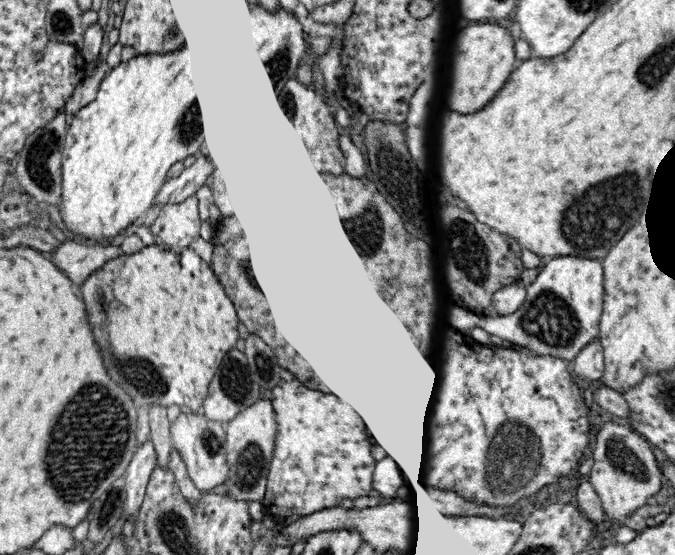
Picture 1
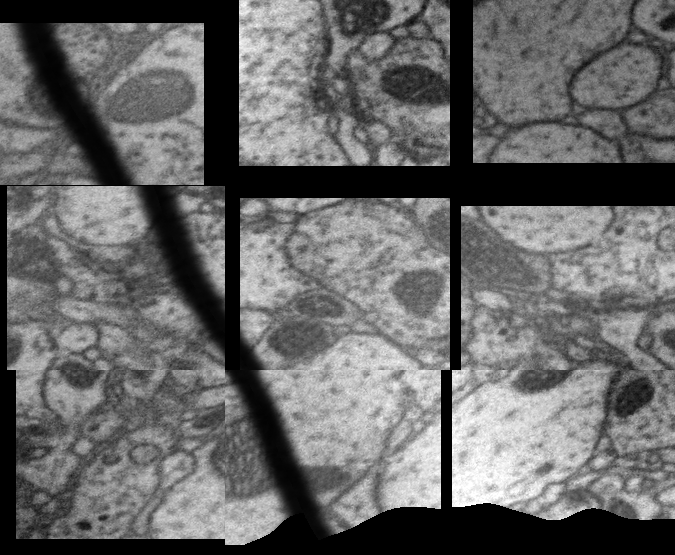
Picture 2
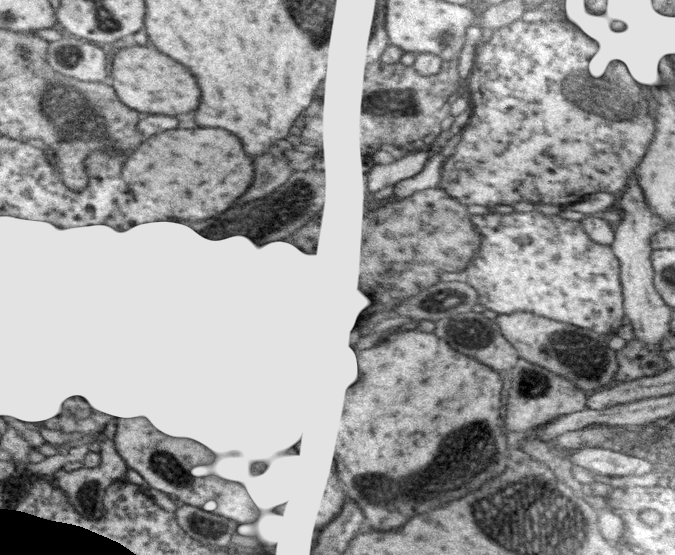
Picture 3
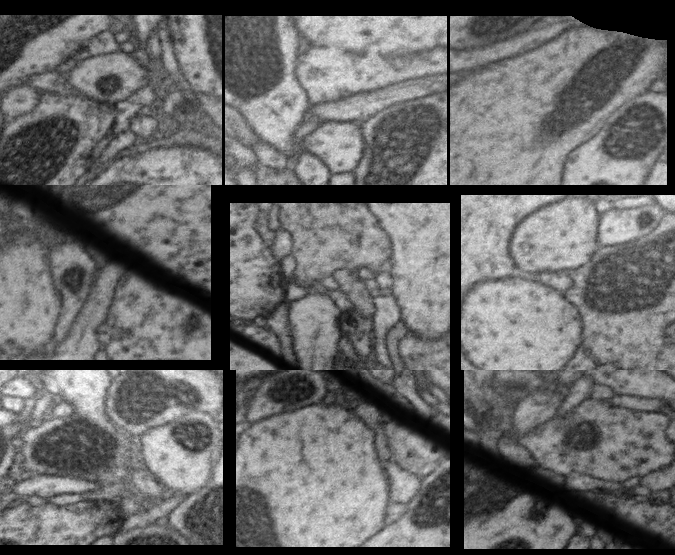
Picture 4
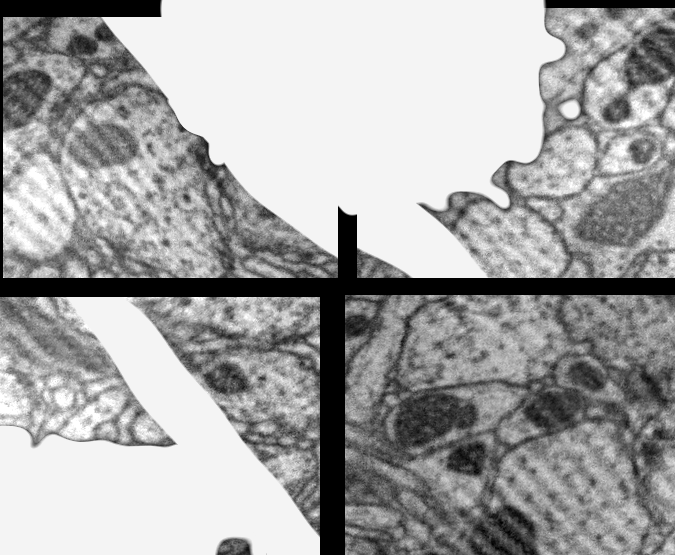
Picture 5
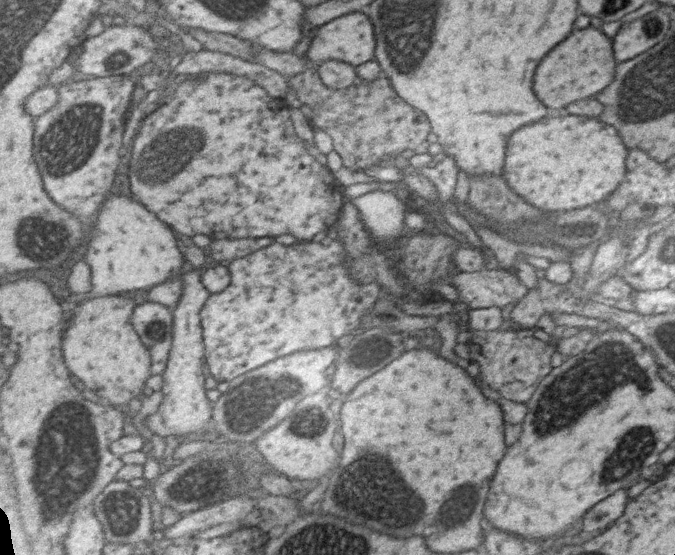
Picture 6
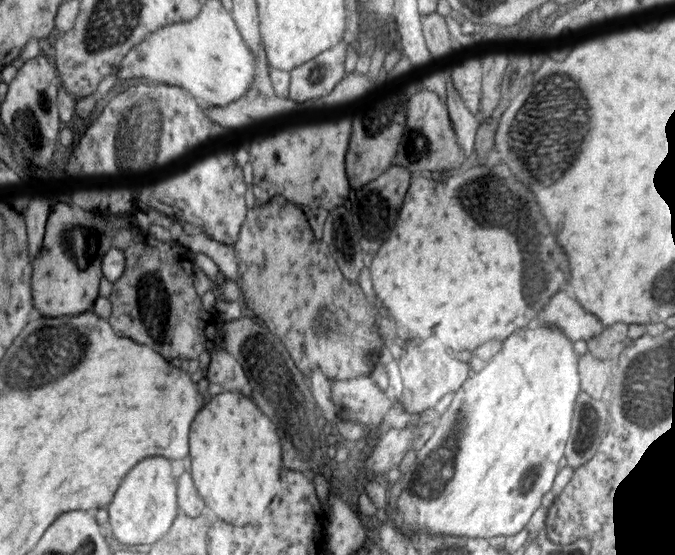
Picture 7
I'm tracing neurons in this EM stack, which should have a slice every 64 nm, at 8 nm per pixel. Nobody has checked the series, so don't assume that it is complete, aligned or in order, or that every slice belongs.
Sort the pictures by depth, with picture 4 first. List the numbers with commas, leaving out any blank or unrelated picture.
4, 6, 5, 3, 7, 2, 1

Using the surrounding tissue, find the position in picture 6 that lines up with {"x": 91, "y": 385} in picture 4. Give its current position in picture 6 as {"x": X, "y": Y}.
{"x": 199, "y": 417}

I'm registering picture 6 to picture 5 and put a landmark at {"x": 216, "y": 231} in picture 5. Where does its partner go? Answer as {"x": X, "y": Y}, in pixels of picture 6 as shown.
{"x": 320, "y": 168}

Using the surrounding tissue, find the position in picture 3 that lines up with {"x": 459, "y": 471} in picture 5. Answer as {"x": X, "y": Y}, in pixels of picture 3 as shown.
{"x": 534, "y": 401}

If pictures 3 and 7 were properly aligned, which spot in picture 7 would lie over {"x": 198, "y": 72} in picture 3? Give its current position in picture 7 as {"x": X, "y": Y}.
{"x": 133, "y": 459}

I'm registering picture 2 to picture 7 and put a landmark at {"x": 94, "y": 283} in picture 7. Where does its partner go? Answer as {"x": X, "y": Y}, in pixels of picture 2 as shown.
{"x": 394, "y": 22}

